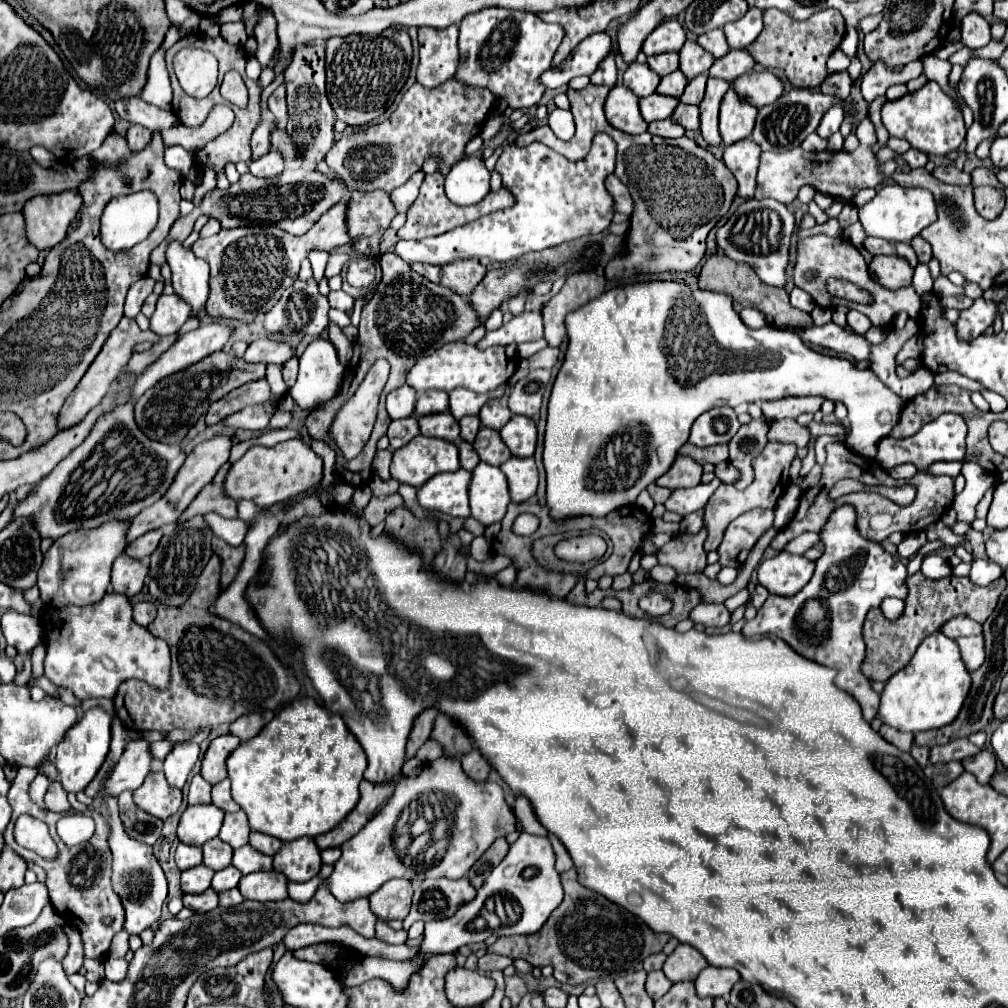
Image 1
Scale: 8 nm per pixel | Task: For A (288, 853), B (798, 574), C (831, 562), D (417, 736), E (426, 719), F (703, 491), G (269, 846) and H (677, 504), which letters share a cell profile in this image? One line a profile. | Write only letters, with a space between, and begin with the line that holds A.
A
B
C
D E
F H
G

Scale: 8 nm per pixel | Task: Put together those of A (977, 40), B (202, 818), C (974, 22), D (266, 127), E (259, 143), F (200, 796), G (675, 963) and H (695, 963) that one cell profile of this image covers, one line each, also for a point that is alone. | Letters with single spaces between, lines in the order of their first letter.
A C
B
D E
F
G H

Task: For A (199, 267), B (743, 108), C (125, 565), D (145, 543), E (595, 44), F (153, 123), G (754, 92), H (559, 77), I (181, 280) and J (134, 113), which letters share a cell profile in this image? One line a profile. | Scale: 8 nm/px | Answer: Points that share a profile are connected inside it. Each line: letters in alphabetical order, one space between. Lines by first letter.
A I
B
C
D
E H
F J
G

